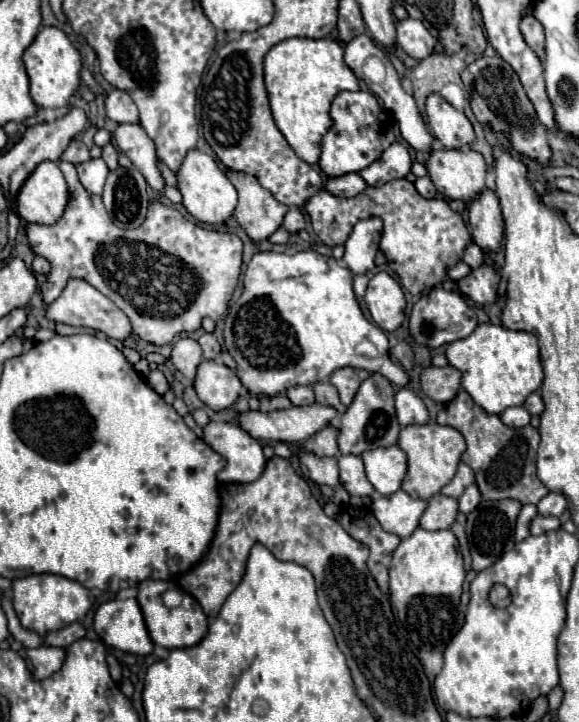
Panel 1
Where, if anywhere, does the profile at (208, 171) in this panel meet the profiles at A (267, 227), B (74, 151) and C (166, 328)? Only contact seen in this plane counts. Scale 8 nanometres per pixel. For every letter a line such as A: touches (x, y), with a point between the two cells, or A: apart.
A: touches (235, 190)
B: apart
C: touches (207, 225)

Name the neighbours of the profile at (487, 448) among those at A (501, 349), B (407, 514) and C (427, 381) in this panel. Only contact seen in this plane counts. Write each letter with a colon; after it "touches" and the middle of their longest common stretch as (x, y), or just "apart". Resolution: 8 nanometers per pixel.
A: touches (477, 403)
B: apart
C: touches (452, 399)

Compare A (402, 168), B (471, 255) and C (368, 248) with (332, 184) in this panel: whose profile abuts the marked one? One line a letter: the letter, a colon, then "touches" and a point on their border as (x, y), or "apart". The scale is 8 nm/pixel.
A: touches (362, 179)
B: apart
C: apart

